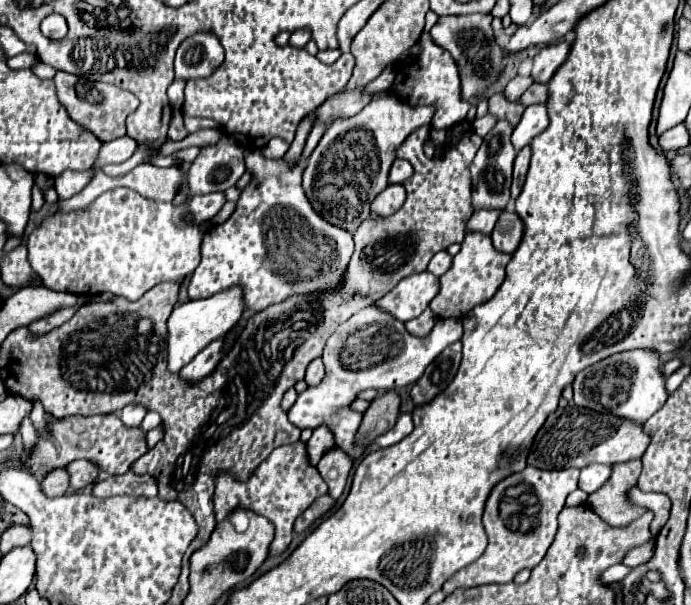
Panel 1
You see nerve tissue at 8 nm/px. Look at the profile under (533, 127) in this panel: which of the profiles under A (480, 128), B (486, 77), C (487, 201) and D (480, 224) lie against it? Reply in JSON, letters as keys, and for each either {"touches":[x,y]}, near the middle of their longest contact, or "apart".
{"A":"apart","B":"apart","C":{"touches":[511,141]},"D":"apart"}

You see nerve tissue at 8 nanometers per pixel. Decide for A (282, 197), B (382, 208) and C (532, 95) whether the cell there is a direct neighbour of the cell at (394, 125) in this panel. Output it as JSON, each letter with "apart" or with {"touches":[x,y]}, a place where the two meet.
{"A":{"touches":[314,209]},"B":{"touches":[376,196]},"C":"apart"}

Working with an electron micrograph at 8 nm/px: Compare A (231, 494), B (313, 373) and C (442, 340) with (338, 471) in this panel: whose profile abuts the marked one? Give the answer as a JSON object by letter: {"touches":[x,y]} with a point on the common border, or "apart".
{"A":{"touches":[322,479]},"B":"apart","C":{"touches":[344,452]}}

